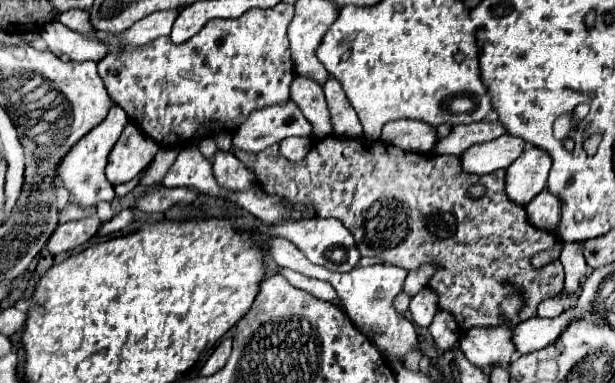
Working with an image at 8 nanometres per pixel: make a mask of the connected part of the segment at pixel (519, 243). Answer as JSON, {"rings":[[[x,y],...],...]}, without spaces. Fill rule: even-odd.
{"rings":[[[328,136],[328,138],[324,138],[324,140],[314,142],[312,150],[310,150],[310,152],[306,154],[306,158],[300,160],[300,162],[290,162],[290,160],[286,160],[286,158],[280,154],[278,144],[274,144],[274,146],[266,148],[266,150],[258,152],[258,154],[232,148],[232,154],[256,172],[258,184],[260,184],[268,194],[280,196],[280,198],[290,200],[290,202],[308,202],[308,204],[312,202],[314,208],[316,208],[316,214],[318,214],[320,218],[328,218],[328,216],[330,216],[330,218],[338,218],[338,220],[352,232],[352,236],[354,236],[354,240],[356,240],[356,246],[358,246],[358,252],[360,252],[362,256],[376,256],[376,258],[382,258],[384,262],[394,264],[394,266],[400,266],[400,268],[404,268],[404,270],[420,268],[426,260],[436,262],[436,264],[438,264],[438,272],[436,272],[434,278],[430,280],[430,288],[432,288],[434,292],[438,292],[438,296],[440,296],[440,308],[452,312],[454,318],[458,320],[458,326],[460,326],[462,330],[470,330],[470,328],[474,328],[474,326],[500,326],[500,324],[504,324],[502,308],[500,308],[502,298],[504,298],[506,292],[508,292],[508,290],[504,288],[504,284],[510,284],[510,286],[514,286],[516,290],[522,290],[522,300],[524,300],[524,304],[522,304],[522,318],[518,318],[518,322],[524,322],[524,320],[528,320],[528,318],[534,318],[534,316],[536,316],[536,306],[538,306],[544,298],[556,296],[556,294],[560,294],[560,292],[564,290],[564,268],[562,268],[562,264],[560,264],[558,260],[552,262],[552,264],[548,264],[546,268],[540,268],[538,272],[534,272],[534,268],[530,268],[530,256],[534,256],[536,252],[542,252],[542,250],[554,246],[558,240],[556,240],[556,236],[550,234],[550,232],[538,232],[538,230],[526,220],[524,208],[508,200],[508,196],[506,196],[506,192],[504,192],[504,170],[496,170],[496,172],[484,174],[484,176],[466,174],[464,170],[460,170],[460,160],[458,160],[456,156],[424,156],[424,154],[416,154],[416,152],[404,152],[402,148],[384,144],[384,142],[380,142],[380,140],[368,140],[368,138],[338,138],[338,136]],[[472,184],[482,184],[482,186],[486,186],[488,192],[486,192],[486,196],[484,196],[482,200],[470,200],[470,196],[466,196],[466,190],[468,190]]]}

